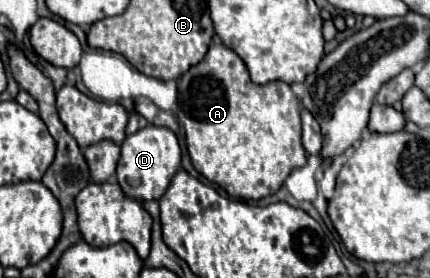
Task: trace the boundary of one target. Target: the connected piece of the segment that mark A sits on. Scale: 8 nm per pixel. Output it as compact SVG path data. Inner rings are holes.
M211 45L201 63L193 65L179 81L177 119L185 127L193 167L211 183L221 185L239 199L261 199L279 191L287 175L305 165L307 153L301 145L301 101L285 81L257 85L251 81L243 59L225 45Z

